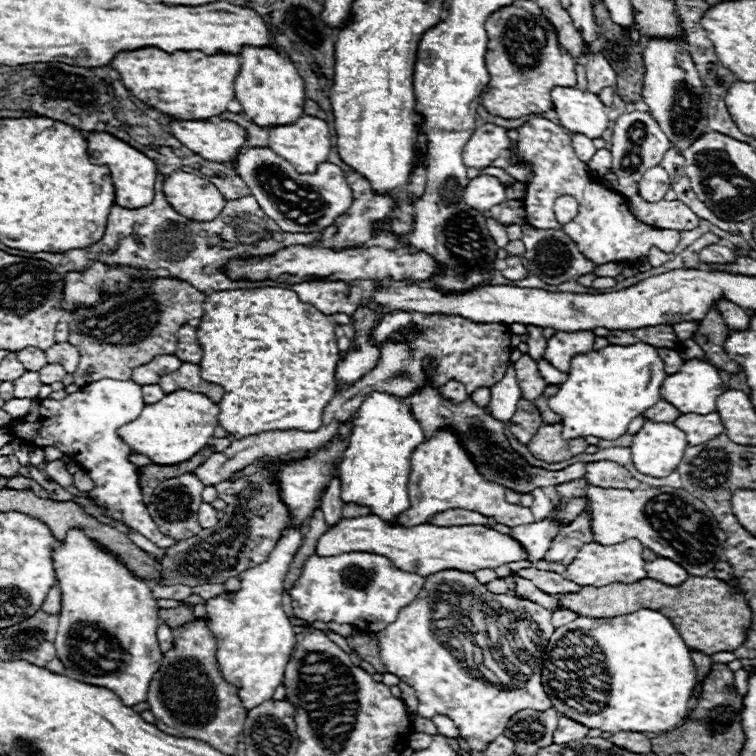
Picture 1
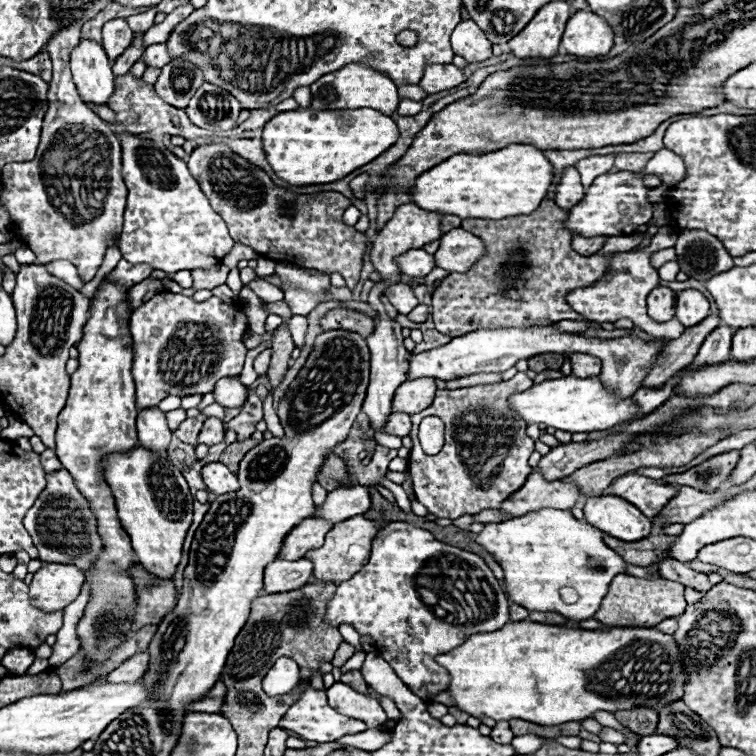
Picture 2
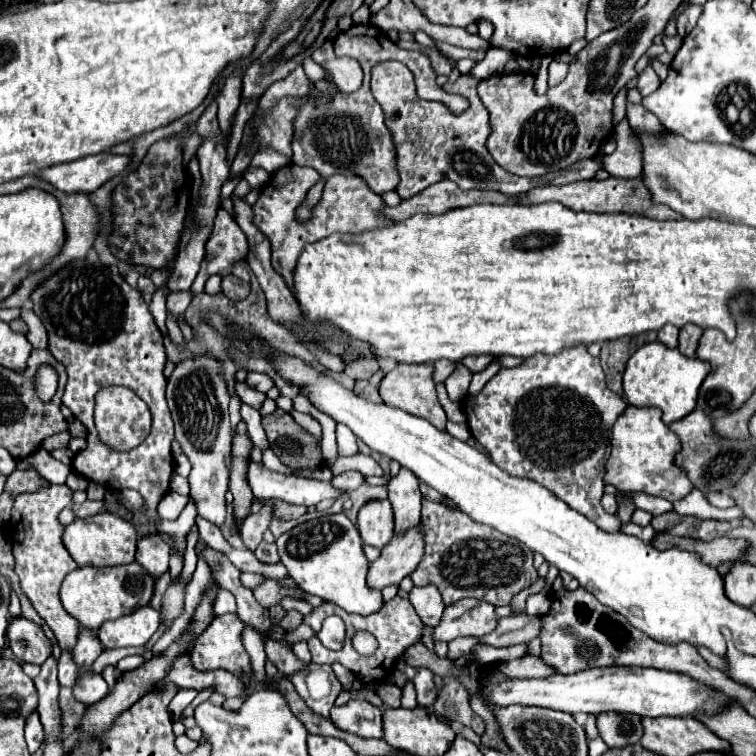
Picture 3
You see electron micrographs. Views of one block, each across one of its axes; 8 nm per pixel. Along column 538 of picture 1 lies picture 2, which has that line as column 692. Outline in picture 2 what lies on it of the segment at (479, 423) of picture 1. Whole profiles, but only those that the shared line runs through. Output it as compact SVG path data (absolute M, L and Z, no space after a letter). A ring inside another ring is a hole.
M738 450L724 452L724 454L718 454L718 456L702 462L700 466L690 468L684 474L668 474L668 476L662 478L662 482L664 484L692 486L692 488L696 488L700 492L714 492L728 478L728 474L736 466L738 458L740 458Z

